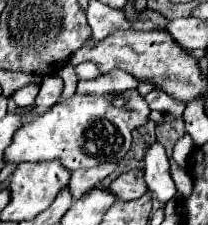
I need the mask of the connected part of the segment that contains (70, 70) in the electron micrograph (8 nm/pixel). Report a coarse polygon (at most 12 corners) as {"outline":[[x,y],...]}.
{"outline":[[70,64],[59,70],[64,82],[61,99],[75,94],[79,81],[74,66]]}

